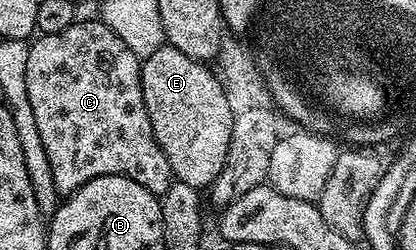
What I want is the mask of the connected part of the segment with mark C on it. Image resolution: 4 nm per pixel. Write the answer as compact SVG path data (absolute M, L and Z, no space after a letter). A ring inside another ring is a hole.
M79 19L76 20L75 24L65 27L65 31L36 36L28 44L27 50L29 51L29 63L25 66L25 86L28 92L29 104L33 109L33 116L37 121L37 135L41 135L41 147L45 147L45 155L49 159L49 171L53 171L53 183L56 192L60 195L70 195L77 192L85 183L89 183L89 179L104 177L105 175L128 177L137 183L141 183L141 187L145 187L150 193L156 195L162 195L165 191L169 191L173 180L169 159L165 159L165 155L153 135L153 127L149 123L149 111L145 111L143 88L139 78L141 61L140 58L135 56L135 52L131 50L130 45L121 43L121 39L117 39L115 32L104 25L102 20L83 21L83 19Z

